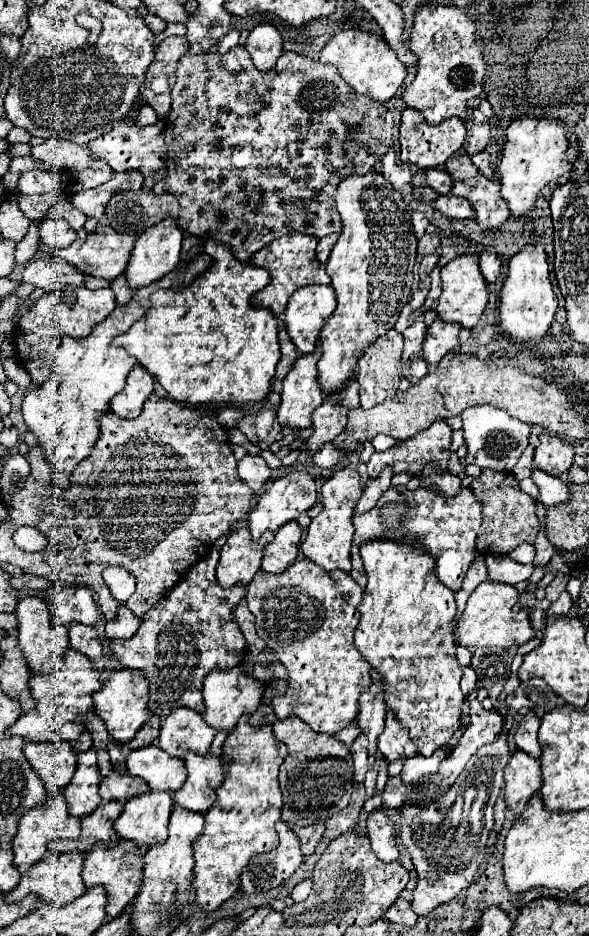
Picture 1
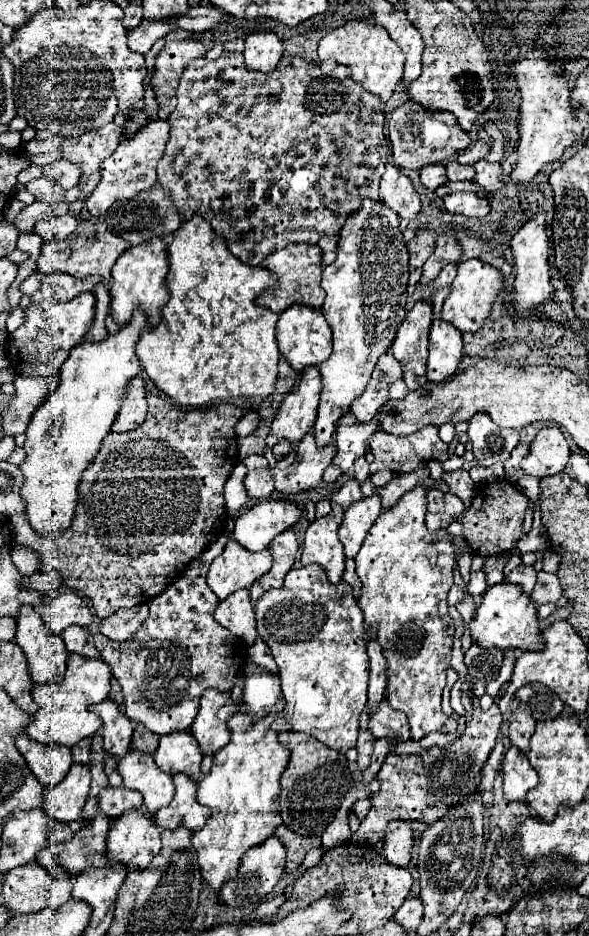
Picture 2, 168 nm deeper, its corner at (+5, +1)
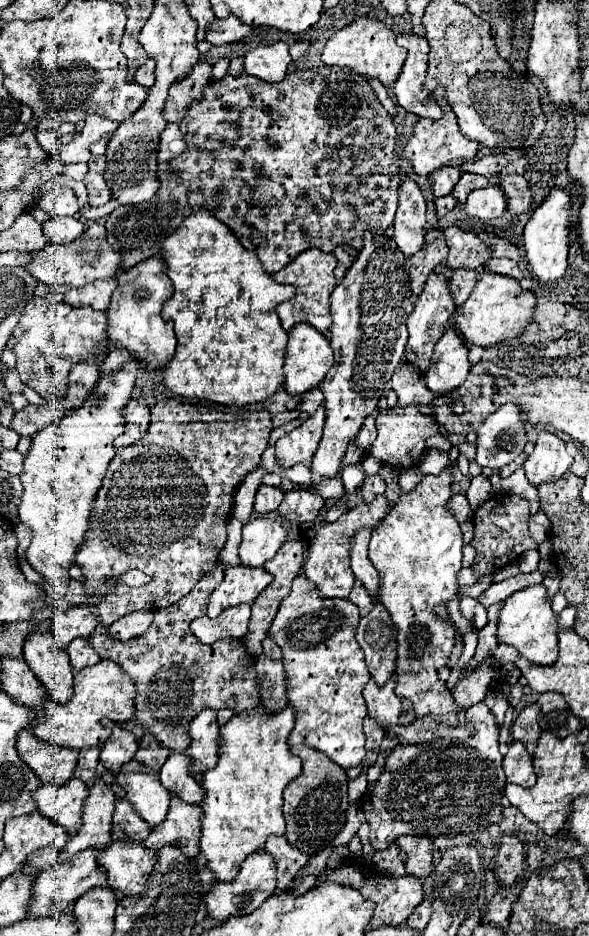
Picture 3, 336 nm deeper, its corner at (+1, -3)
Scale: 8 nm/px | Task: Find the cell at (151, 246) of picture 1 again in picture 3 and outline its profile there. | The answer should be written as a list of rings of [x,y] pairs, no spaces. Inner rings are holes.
[[[151,257],[151,261],[143,261],[143,265],[135,265],[135,269],[127,269],[119,275],[119,287],[111,297],[111,305],[107,309],[109,325],[107,339],[115,349],[125,349],[133,359],[145,363],[147,371],[163,369],[175,355],[175,333],[173,321],[165,321],[161,317],[163,303],[173,295],[173,285],[167,277],[167,267],[161,257]]]

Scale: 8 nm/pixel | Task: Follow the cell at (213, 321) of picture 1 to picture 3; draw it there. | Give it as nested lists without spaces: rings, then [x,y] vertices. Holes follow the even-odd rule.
[[[199,209],[195,213],[191,213],[183,225],[171,235],[167,237],[167,241],[163,241],[161,245],[161,257],[167,265],[167,275],[175,287],[175,293],[173,297],[163,305],[163,315],[169,315],[169,319],[175,321],[175,335],[177,335],[177,351],[175,351],[175,357],[173,361],[169,361],[169,365],[163,369],[163,381],[165,385],[181,395],[181,397],[197,397],[197,399],[205,399],[209,403],[219,403],[219,405],[251,405],[251,403],[259,403],[259,401],[265,401],[269,395],[275,393],[275,389],[279,389],[285,381],[285,375],[283,375],[283,359],[285,359],[285,347],[287,347],[287,331],[283,331],[281,327],[281,321],[275,313],[277,305],[283,303],[283,301],[289,301],[293,295],[295,295],[295,289],[291,285],[279,285],[277,281],[273,281],[273,277],[269,273],[263,271],[259,259],[249,253],[247,249],[243,249],[243,245],[237,241],[237,237],[231,233],[231,229],[227,225],[223,225],[219,219],[215,219],[215,215],[207,209]]]

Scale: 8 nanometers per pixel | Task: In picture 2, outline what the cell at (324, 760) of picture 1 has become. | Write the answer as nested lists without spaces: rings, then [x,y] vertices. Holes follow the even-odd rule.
[[[283,731],[277,733],[277,737],[279,743],[283,743],[291,751],[289,765],[281,775],[279,803],[281,803],[283,823],[299,835],[321,835],[325,827],[333,821],[337,809],[341,807],[351,787],[349,763],[343,753],[323,745],[311,735]]]

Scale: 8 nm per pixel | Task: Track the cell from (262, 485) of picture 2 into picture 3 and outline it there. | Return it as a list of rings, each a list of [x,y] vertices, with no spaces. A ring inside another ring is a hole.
[[[261,485],[261,487],[259,487],[259,493],[257,493],[257,497],[255,497],[255,513],[257,513],[257,515],[273,513],[273,511],[277,511],[277,507],[281,505],[281,501],[283,501],[283,491],[281,491],[281,489]]]

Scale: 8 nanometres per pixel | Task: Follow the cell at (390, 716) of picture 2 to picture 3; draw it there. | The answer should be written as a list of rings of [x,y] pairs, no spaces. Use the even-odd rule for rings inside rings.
[[[369,679],[363,687],[363,697],[369,717],[375,717],[383,727],[409,725],[415,719],[413,705],[395,693],[395,679],[389,679],[383,687]]]

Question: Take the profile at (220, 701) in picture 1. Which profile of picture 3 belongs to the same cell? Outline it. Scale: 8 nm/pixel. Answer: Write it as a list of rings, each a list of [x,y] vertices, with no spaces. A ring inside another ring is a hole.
[[[205,709],[191,721],[191,745],[187,755],[193,759],[189,775],[205,773],[207,769],[215,767],[219,759],[219,725],[217,725],[217,711]]]

